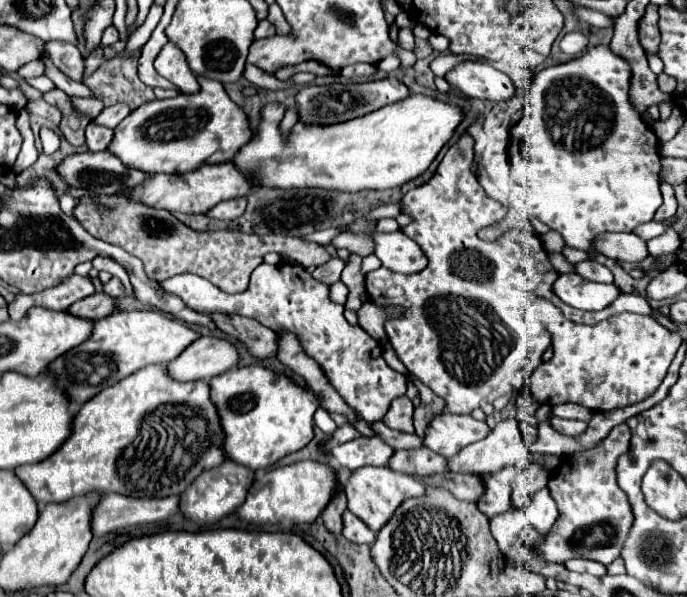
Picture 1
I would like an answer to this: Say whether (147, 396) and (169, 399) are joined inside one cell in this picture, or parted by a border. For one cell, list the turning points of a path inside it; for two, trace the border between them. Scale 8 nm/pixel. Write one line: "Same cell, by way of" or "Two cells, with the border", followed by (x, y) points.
Same cell, by way of (158, 394)

